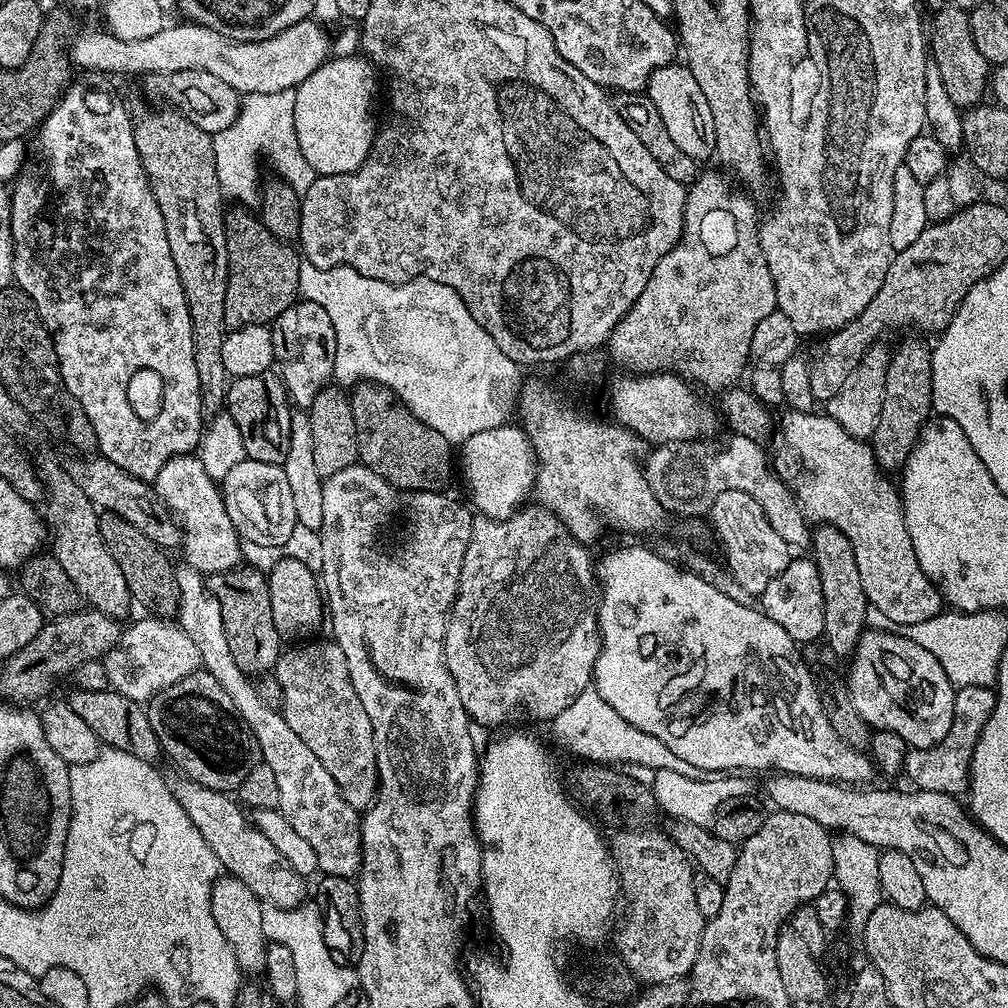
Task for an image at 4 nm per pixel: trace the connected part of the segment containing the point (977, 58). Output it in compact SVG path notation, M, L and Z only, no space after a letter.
M945 6L936 12L936 17L930 20L930 60L937 64L938 71L942 74L942 91L950 94L950 99L959 110L972 110L977 106L990 88L990 65L986 58L982 58L978 46L974 46L974 34L970 34L968 12L963 8Z

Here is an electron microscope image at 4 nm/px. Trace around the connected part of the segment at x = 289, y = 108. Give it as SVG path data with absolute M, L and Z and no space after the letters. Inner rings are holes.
M295 89L280 90L273 94L252 94L241 99L239 114L230 126L213 135L214 160L217 166L218 182L221 183L223 195L230 201L240 206L252 206L261 199L262 183L260 184L260 156L266 154L266 160L272 164L279 179L295 190L303 194L310 190L310 186L316 180L316 172L306 161L298 145L297 131L294 127L294 105L297 98Z

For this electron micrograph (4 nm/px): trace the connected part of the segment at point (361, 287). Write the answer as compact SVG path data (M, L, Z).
M304 262L300 266L300 296L322 306L326 310L326 314L330 314L330 322L334 326L336 335L336 353L332 363L332 375L337 385L355 386L361 382L367 382L388 388L418 419L426 422L426 426L438 430L438 434L445 436L449 444L453 446L463 446L474 434L505 423L504 408L500 405L499 398L496 397L496 383L499 382L500 375L510 368L510 361L500 353L494 338L490 338L490 334L486 334L486 330L482 330L482 326L478 326L478 322L474 322L474 314L470 314L466 302L462 302L460 295L450 286L442 286L442 282L434 282L424 276L419 276L417 280L407 280L401 284L378 282L374 278L366 278L362 274L358 274L358 270L348 268L345 264L339 264L336 268L319 268Z

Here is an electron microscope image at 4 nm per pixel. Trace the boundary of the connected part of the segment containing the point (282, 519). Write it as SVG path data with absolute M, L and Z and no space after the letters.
M244 459L226 474L222 481L222 495L226 514L230 514L230 522L235 526L236 535L240 537L241 541L257 540L264 548L285 547L292 537L292 532L298 527L290 482L286 478L286 470L281 465Z

